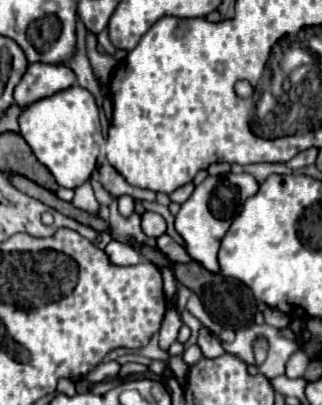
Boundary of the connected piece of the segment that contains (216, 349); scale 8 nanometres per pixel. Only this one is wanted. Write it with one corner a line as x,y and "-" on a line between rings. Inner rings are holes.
203,330
199,334
199,348
201,348
201,352
203,352
205,358
219,358
219,356
225,354
221,342
209,330

